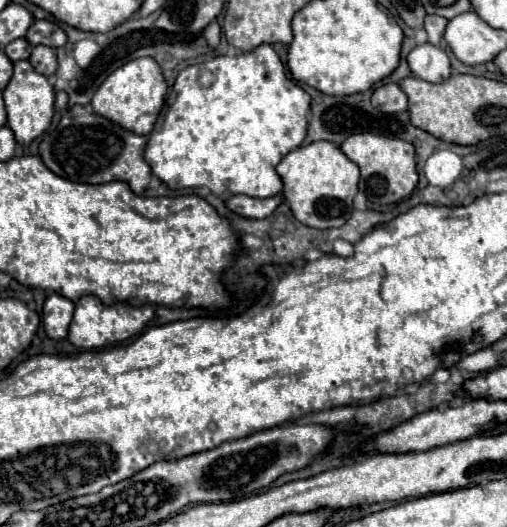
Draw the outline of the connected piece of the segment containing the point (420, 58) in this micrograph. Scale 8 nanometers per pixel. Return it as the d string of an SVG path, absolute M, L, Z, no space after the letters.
M432 43L418 45L408 55L408 65L412 73L428 83L444 83L452 75L448 53Z

